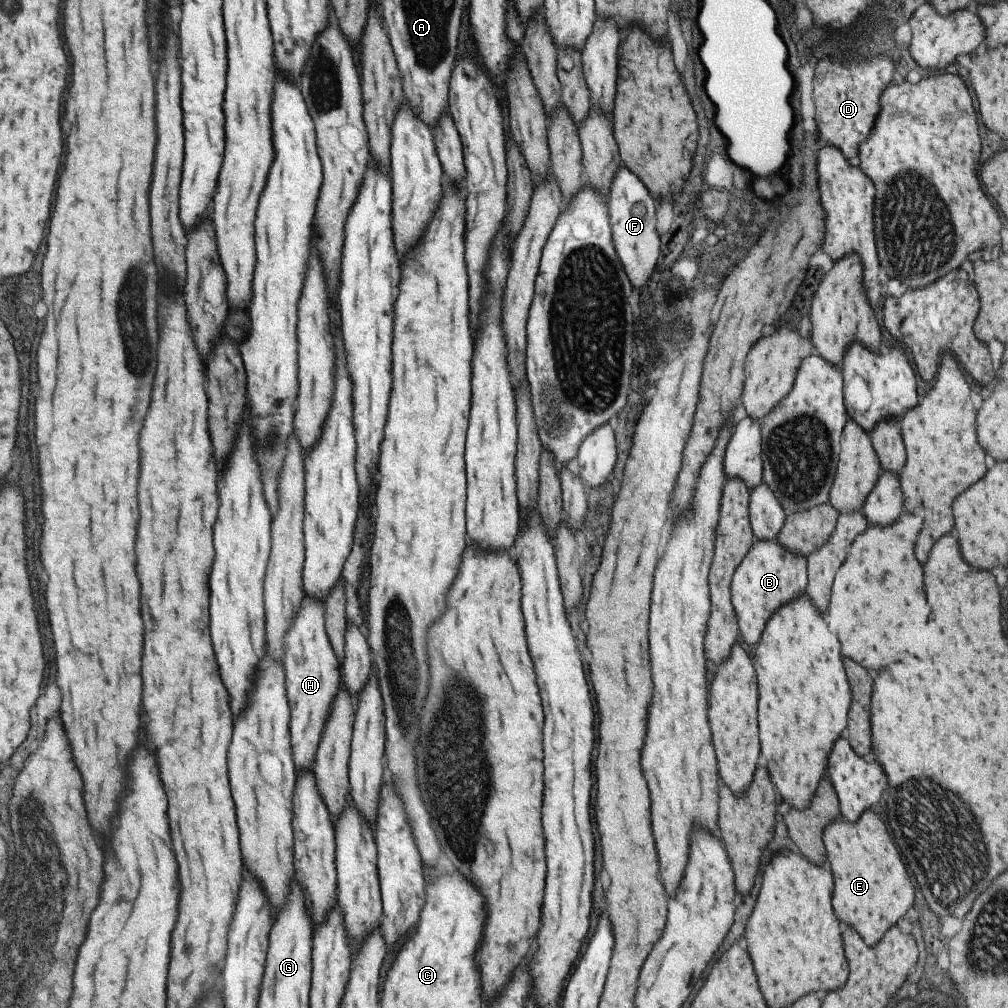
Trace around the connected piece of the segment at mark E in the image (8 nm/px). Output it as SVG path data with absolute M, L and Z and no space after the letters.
M871 810L861 813L856 823L843 818L829 823L823 831L822 843L827 864L833 872L833 910L839 922L853 928L867 946L875 946L883 932L893 926L913 904L913 886L907 868L895 850L885 826Z

